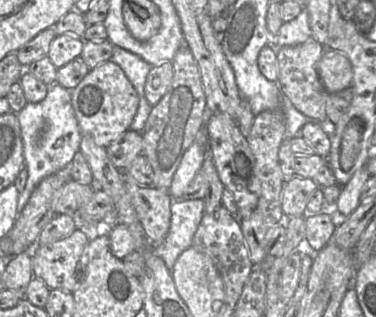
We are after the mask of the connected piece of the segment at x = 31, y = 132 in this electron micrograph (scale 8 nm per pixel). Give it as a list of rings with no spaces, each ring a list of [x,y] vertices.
[[[59,84],[49,86],[48,93],[42,101],[27,103],[16,115],[23,140],[24,167],[28,171],[25,188],[18,196],[17,211],[19,215],[37,185],[45,177],[55,174],[72,162],[75,154],[80,150],[83,134],[71,105],[71,90]]]

